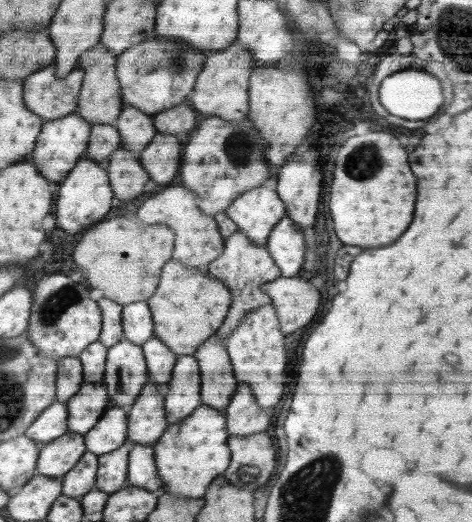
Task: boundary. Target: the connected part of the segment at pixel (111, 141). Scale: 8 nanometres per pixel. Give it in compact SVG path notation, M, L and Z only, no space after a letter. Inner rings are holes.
M98 123L91 125L90 144L86 153L98 163L105 164L112 152L120 148L120 132L115 125Z

